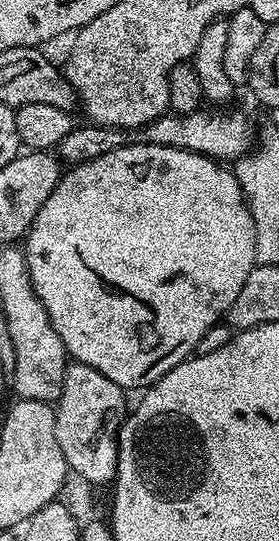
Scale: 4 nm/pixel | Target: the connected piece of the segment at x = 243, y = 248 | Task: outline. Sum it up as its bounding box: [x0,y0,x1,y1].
[25,143,256,391]

